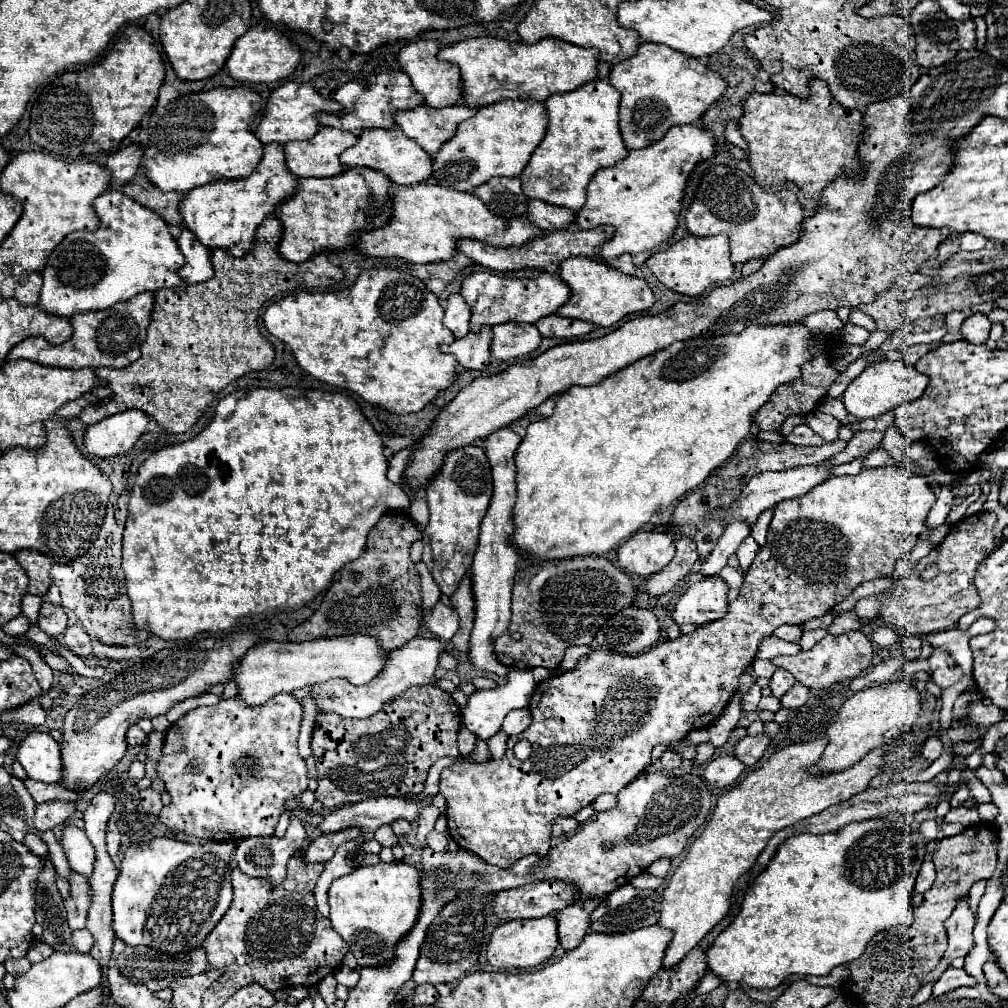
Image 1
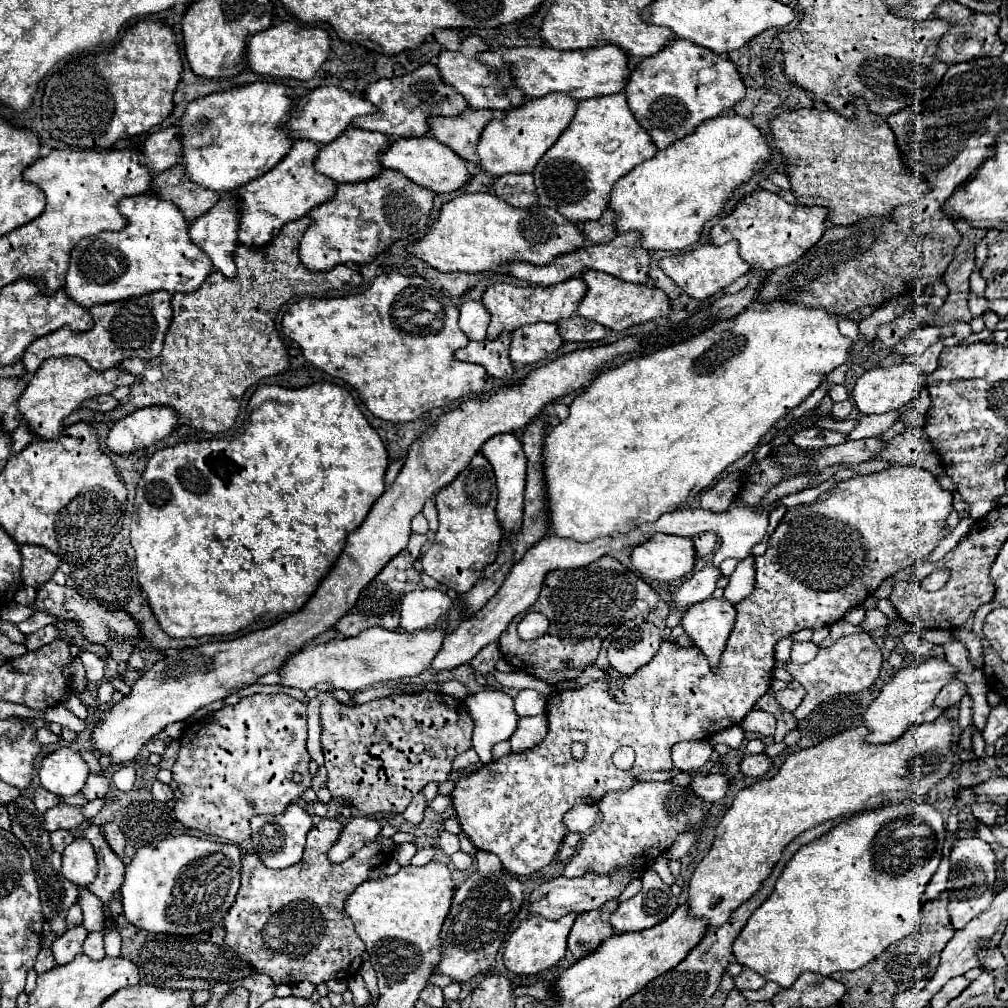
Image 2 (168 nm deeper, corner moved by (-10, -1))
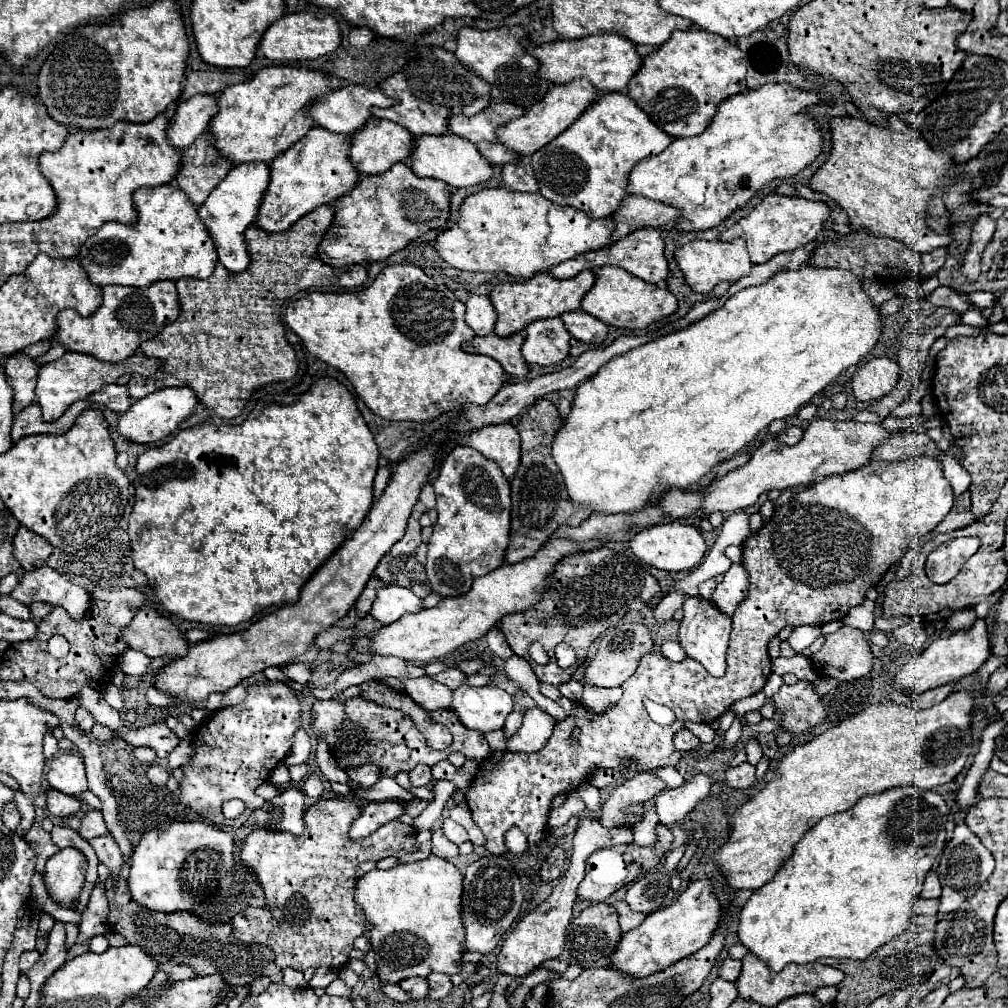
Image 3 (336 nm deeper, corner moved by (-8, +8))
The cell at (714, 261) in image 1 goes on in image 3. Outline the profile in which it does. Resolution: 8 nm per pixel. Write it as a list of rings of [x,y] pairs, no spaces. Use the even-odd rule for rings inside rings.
[[[736,237],[732,243],[722,243],[722,241],[702,241],[696,239],[692,243],[686,243],[674,251],[674,259],[686,279],[686,283],[696,291],[696,293],[710,293],[716,283],[720,281],[730,281],[734,283],[736,279],[744,277],[750,273],[750,257],[746,251],[746,243],[742,237]]]

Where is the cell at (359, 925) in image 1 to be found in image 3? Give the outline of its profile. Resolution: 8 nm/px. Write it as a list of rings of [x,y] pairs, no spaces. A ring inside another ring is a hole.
[[[434,853],[422,861],[402,863],[394,869],[374,869],[356,883],[354,901],[362,909],[372,931],[372,949],[382,985],[396,985],[406,977],[428,977],[430,973],[458,973],[464,929],[460,923],[462,873],[458,867]]]

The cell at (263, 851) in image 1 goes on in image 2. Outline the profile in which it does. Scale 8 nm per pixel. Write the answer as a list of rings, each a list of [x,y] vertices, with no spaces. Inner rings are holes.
[[[296,802],[280,816],[256,816],[252,818],[252,848],[268,868],[288,868],[302,858],[306,834],[312,828],[310,814]]]

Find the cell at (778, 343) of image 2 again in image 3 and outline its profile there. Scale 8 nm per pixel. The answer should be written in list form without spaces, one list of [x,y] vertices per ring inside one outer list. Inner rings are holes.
[[[802,267],[798,271],[782,271],[776,273],[772,279],[768,279],[764,285],[746,287],[732,295],[722,309],[718,309],[714,315],[708,315],[694,323],[688,329],[682,329],[678,333],[664,335],[660,339],[654,339],[646,345],[640,345],[638,349],[632,349],[630,353],[614,357],[610,363],[600,367],[600,371],[586,379],[576,389],[576,397],[572,403],[570,415],[564,419],[562,429],[554,435],[552,441],[552,455],[556,465],[560,467],[560,473],[564,477],[564,485],[568,491],[568,497],[574,507],[586,507],[592,513],[634,513],[642,511],[650,505],[656,505],[660,497],[670,489],[690,489],[692,485],[700,483],[718,463],[730,459],[740,449],[744,449],[748,443],[756,439],[756,433],[766,429],[770,421],[784,419],[794,415],[802,405],[806,405],[818,391],[822,391],[826,385],[830,385],[844,369],[850,365],[856,365],[878,341],[880,337],[880,313],[876,305],[866,297],[862,291],[862,285],[854,275],[848,275],[842,269],[816,269],[816,267]]]

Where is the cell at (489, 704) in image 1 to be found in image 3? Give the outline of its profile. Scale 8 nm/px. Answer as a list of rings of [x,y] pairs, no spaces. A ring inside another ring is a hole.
[[[462,685],[454,689],[452,709],[458,713],[458,719],[468,725],[468,729],[488,733],[504,727],[508,713],[514,709],[514,701],[500,687]]]

